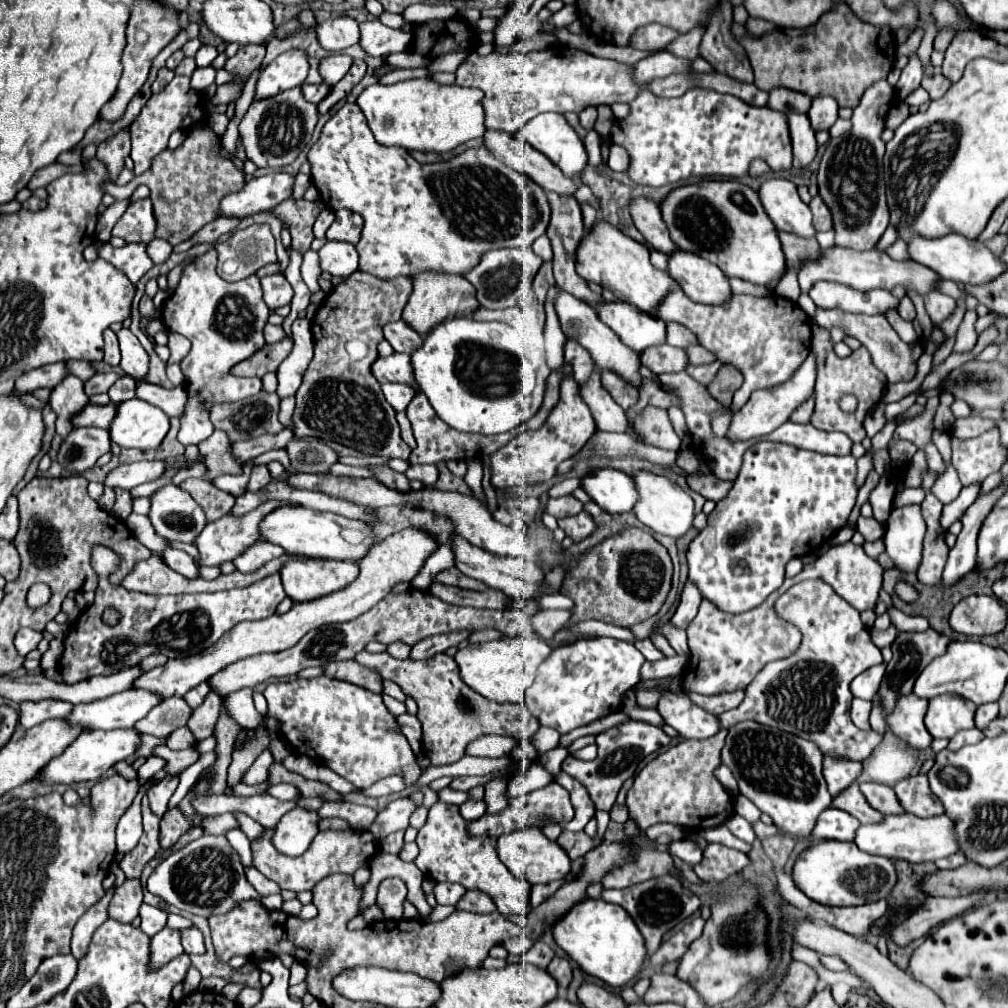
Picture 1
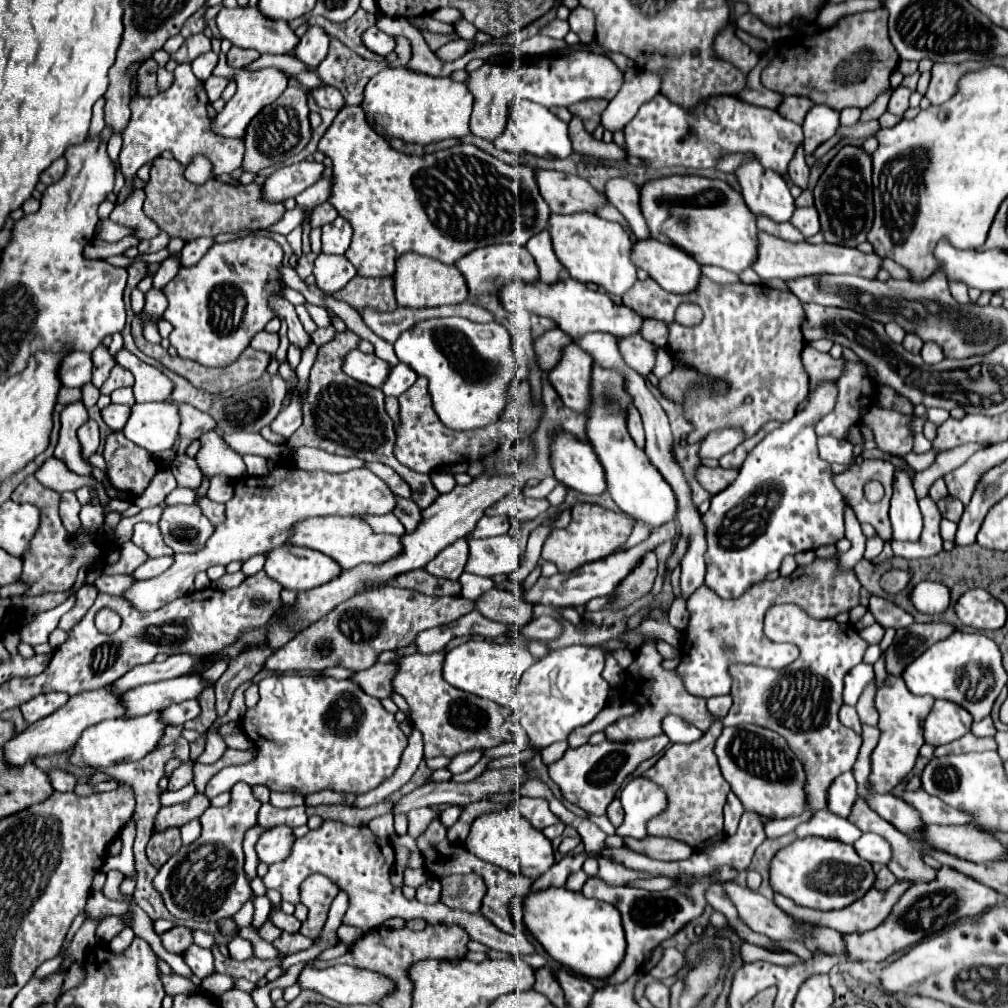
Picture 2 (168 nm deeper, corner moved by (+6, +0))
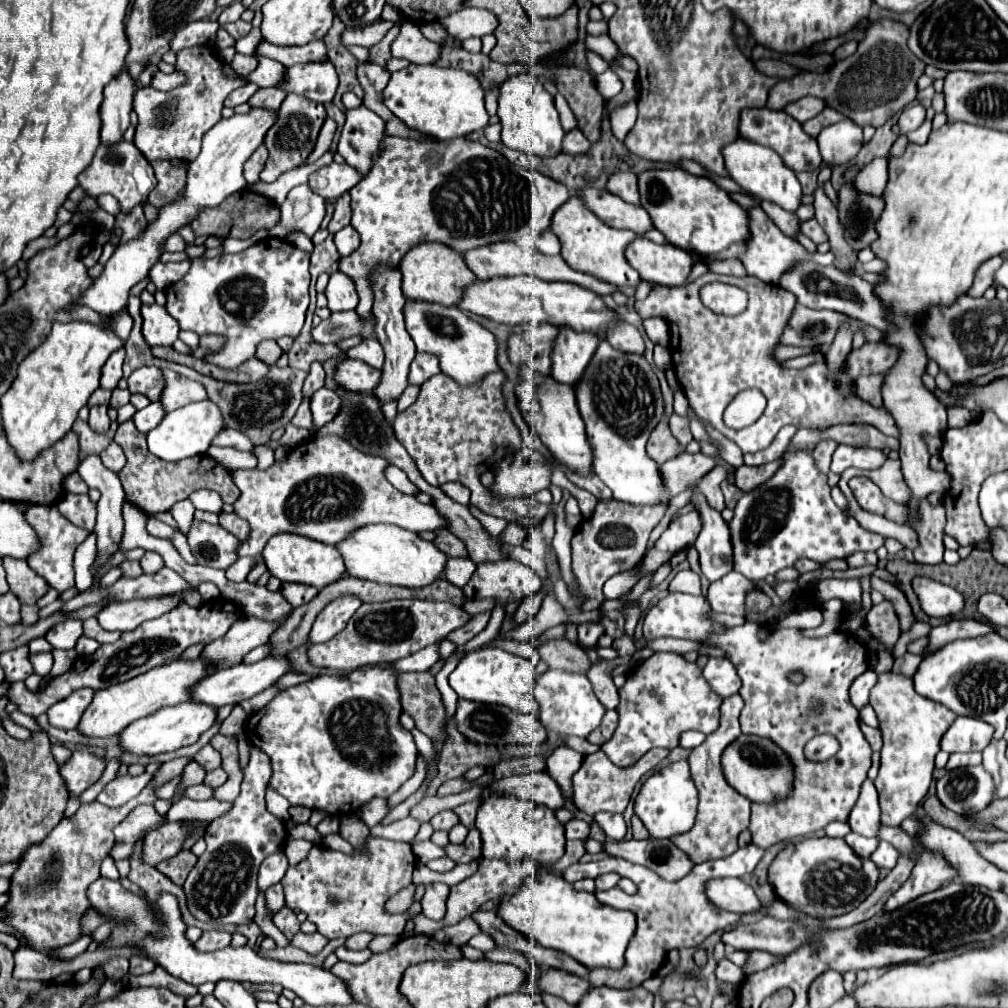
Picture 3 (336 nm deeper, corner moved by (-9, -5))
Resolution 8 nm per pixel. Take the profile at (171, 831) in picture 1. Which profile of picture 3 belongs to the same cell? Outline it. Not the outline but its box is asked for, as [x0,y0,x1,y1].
[159,851,197,885]

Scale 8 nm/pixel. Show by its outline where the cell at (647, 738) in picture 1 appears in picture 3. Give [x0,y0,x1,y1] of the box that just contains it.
[573,749,667,815]

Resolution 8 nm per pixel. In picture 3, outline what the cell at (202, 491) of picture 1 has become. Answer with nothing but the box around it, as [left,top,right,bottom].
[219,513,249,541]

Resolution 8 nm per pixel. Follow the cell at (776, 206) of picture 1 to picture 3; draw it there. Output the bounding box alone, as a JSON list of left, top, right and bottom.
[721,137,801,213]

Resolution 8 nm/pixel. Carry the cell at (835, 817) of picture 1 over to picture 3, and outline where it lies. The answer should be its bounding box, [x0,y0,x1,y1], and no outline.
[845,833,879,859]

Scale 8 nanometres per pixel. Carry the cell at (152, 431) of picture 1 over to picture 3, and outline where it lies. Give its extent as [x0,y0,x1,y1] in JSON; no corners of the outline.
[147,401,225,461]

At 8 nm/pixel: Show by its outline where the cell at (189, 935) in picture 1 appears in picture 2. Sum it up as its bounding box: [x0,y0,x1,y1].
[184,944,214,978]

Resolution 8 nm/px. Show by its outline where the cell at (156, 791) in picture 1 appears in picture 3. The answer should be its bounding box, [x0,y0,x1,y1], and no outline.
[203,767,227,789]

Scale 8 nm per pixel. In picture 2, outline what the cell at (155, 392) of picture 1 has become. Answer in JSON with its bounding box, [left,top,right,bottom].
[168,400,216,454]

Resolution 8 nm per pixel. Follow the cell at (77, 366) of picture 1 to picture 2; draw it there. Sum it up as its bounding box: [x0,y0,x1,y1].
[80,382,100,408]

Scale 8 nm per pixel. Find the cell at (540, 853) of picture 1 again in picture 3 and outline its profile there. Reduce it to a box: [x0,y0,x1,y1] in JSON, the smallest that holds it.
[475,793,565,865]

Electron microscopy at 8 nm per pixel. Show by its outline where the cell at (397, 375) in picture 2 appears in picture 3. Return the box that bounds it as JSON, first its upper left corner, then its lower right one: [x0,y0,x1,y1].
[409,351,441,385]

